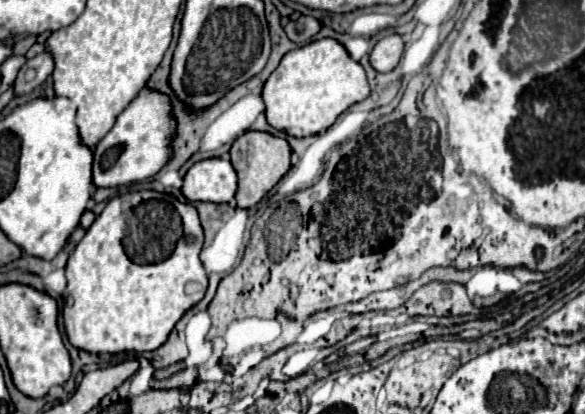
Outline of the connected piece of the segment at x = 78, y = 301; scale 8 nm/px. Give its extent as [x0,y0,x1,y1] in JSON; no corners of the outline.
[62,190,208,354]

